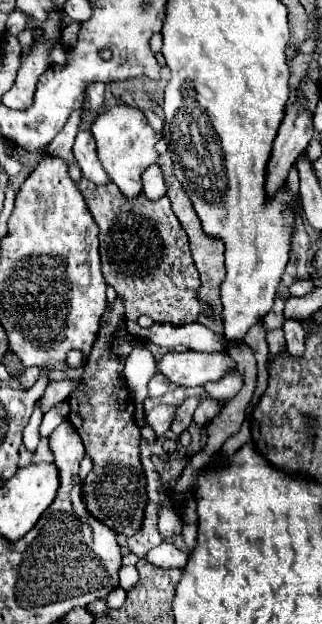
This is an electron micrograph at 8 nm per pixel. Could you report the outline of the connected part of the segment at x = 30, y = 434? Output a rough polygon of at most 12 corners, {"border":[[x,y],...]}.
{"border":[[36,407],[24,429],[24,447],[36,451],[42,413]]}

